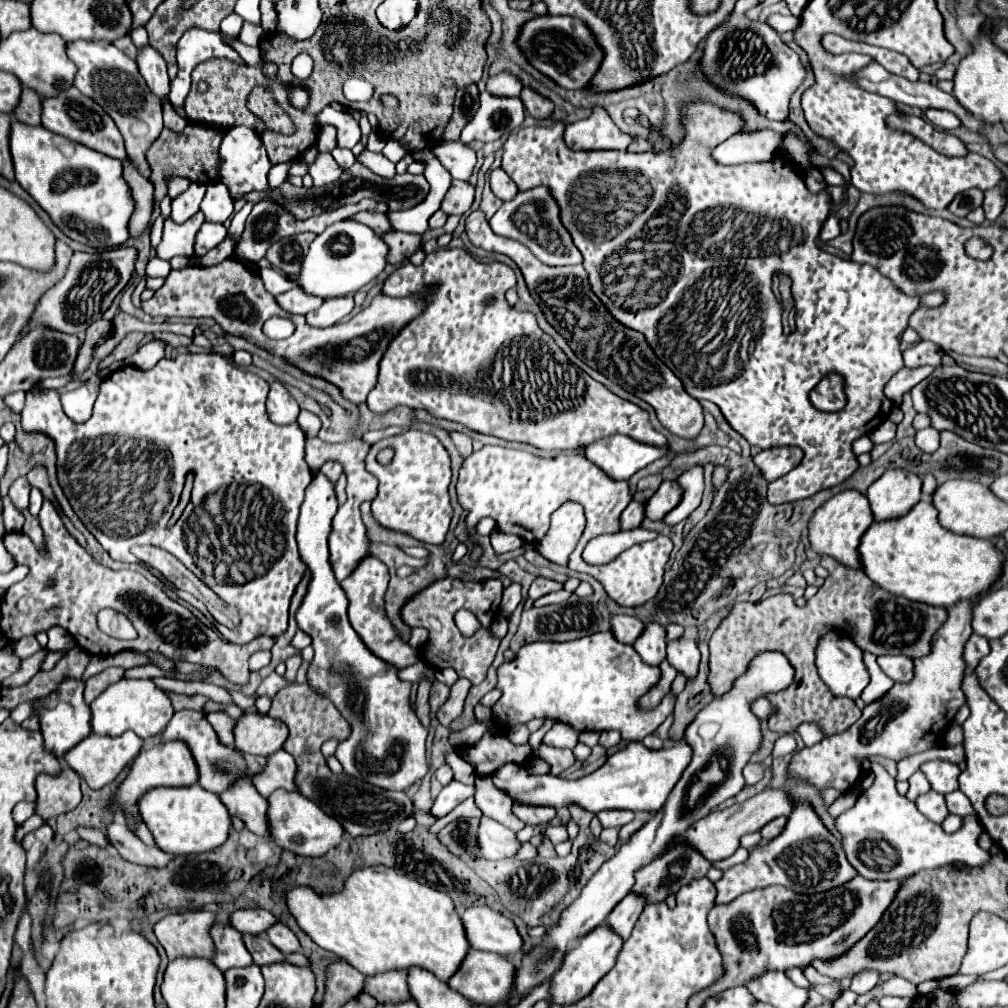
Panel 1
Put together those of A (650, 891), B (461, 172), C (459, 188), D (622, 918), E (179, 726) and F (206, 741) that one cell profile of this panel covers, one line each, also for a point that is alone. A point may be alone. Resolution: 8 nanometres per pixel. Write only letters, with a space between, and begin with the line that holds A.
A
B
C
D
E F

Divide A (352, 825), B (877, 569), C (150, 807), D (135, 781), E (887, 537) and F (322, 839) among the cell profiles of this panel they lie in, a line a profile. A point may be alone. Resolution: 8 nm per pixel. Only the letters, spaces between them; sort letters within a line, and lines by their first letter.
A
B E
C
D
F

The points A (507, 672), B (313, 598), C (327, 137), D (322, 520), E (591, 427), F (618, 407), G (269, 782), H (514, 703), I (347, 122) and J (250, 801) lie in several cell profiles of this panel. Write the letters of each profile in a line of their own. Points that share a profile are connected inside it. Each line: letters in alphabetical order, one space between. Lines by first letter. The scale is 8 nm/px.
A H
B D
C
E F
G
I
J

